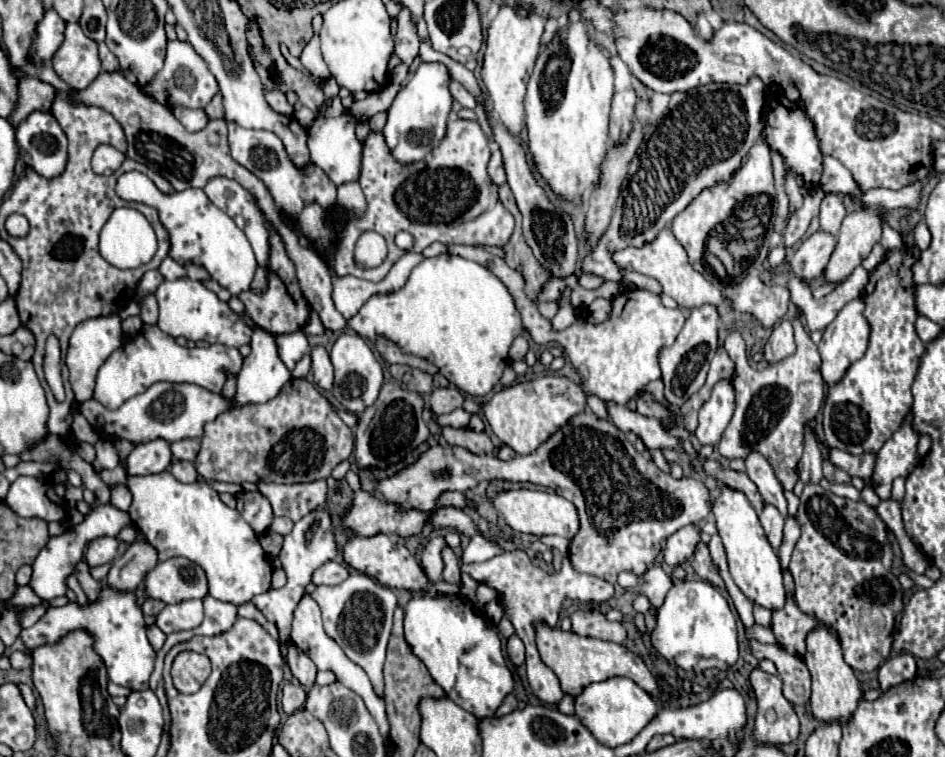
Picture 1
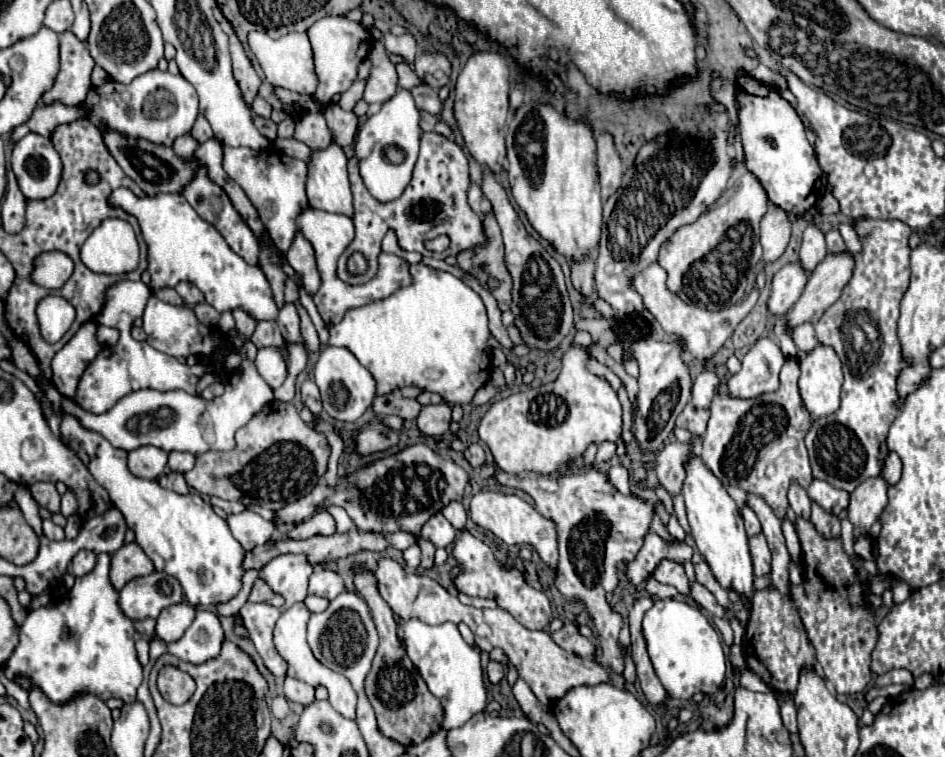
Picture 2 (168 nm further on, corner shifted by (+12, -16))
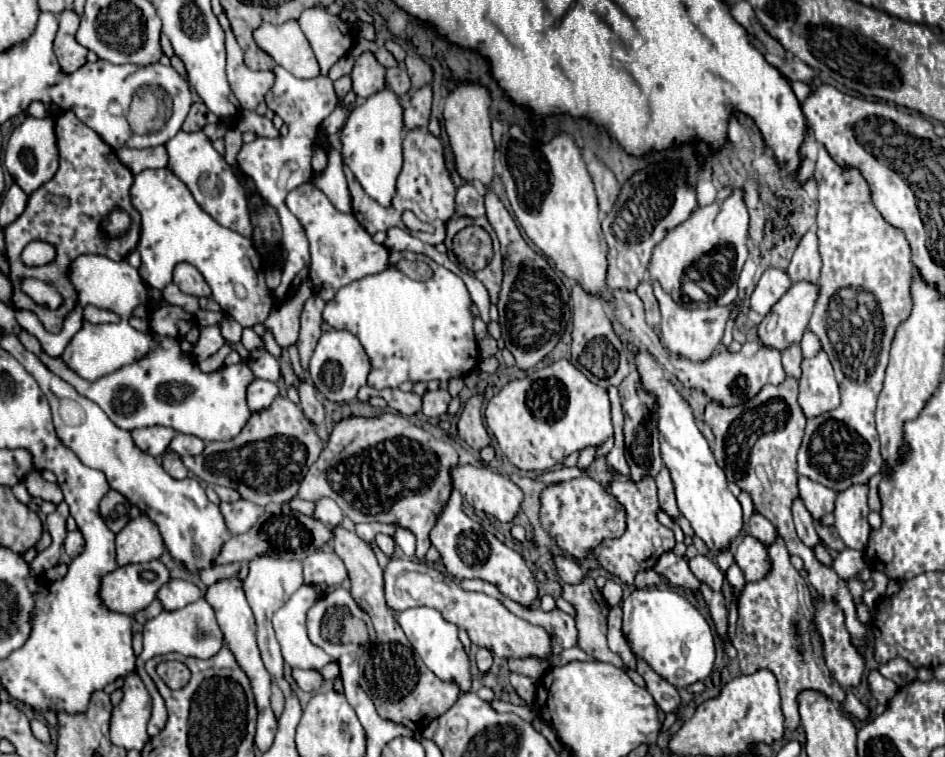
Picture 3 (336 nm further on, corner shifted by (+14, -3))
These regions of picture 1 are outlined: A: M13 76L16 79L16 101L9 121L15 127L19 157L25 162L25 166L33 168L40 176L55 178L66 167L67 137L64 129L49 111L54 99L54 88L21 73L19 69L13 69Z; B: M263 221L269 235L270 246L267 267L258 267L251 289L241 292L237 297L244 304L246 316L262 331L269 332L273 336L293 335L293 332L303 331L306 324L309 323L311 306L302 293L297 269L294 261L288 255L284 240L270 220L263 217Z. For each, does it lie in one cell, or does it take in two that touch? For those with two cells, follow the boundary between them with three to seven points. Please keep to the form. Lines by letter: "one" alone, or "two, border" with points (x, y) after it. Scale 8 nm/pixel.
A: two, border (49, 111), (31, 111), (15, 127)
B: two, border (267, 267), (265, 287), (258, 292), (250, 289)

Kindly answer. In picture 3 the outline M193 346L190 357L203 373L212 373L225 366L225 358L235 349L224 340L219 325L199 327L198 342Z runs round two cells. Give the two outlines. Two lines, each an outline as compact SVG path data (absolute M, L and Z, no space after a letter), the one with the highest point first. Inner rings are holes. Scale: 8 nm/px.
M219 325L201 326L199 327L198 342L193 345L190 357L193 357L195 362L207 360L211 355L217 353L224 343L227 341L222 337Z
M224 343L221 349L214 355L211 355L207 360L199 361L197 364L199 365L199 369L203 373L212 373L217 371L220 367L225 366L224 361L225 358L228 357L228 354L231 353L235 348L230 343Z

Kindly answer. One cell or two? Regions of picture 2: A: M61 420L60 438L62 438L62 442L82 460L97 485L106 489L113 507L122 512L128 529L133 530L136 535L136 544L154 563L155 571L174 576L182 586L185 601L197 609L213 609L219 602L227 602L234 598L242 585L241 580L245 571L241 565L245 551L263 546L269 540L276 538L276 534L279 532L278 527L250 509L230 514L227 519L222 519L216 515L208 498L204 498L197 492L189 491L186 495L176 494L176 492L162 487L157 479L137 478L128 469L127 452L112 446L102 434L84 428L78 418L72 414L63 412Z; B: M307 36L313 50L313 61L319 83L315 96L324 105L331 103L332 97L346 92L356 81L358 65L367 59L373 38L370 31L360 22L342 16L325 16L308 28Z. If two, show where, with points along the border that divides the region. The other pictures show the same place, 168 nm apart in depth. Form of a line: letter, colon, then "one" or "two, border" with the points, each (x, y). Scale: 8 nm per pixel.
A: two, border (226, 519), (225, 522), (229, 532), (245, 550)
B: one

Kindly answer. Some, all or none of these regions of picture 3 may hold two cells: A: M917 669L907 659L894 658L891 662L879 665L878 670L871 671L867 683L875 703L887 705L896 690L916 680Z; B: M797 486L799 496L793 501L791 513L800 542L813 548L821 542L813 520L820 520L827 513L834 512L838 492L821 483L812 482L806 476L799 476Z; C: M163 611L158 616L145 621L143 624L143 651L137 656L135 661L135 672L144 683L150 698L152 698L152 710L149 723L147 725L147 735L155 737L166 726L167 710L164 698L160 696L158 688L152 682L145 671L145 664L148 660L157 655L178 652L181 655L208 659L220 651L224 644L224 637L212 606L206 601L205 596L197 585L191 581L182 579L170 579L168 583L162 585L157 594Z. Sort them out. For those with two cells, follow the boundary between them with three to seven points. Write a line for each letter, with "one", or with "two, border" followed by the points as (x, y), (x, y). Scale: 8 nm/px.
A: two, border (876, 670), (888, 678), (899, 687)
B: two, border (799, 495), (803, 505), (813, 519)
C: two, border (203, 595), (182, 608), (163, 610)

